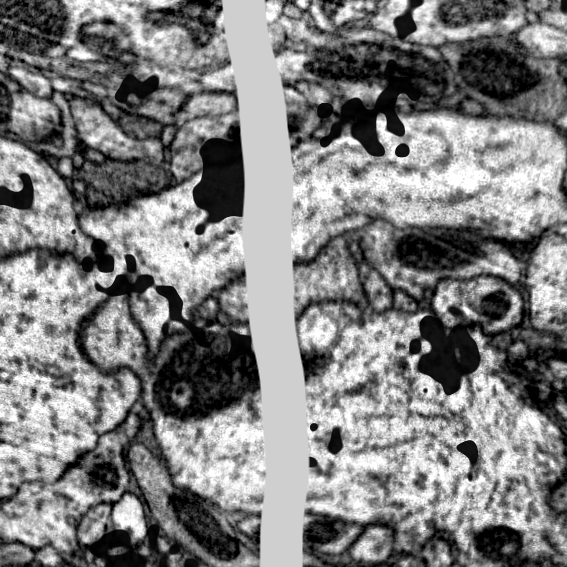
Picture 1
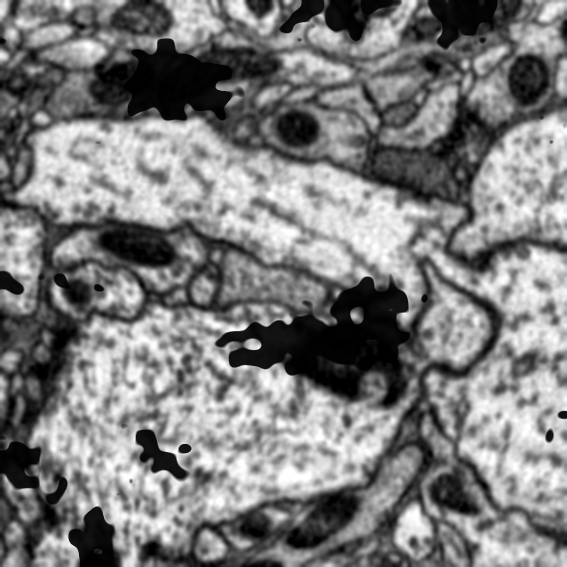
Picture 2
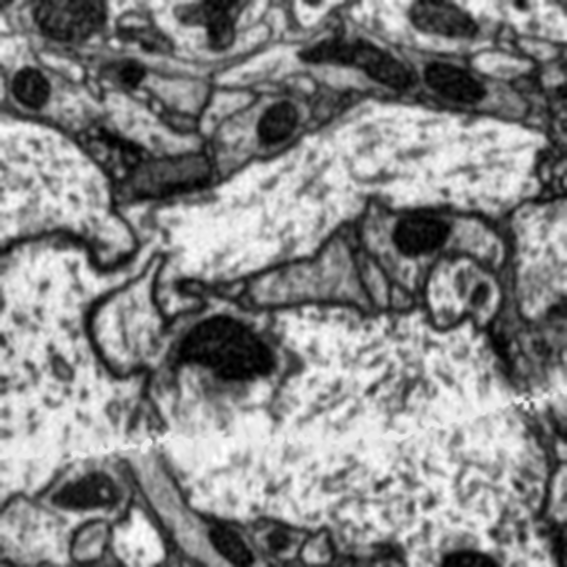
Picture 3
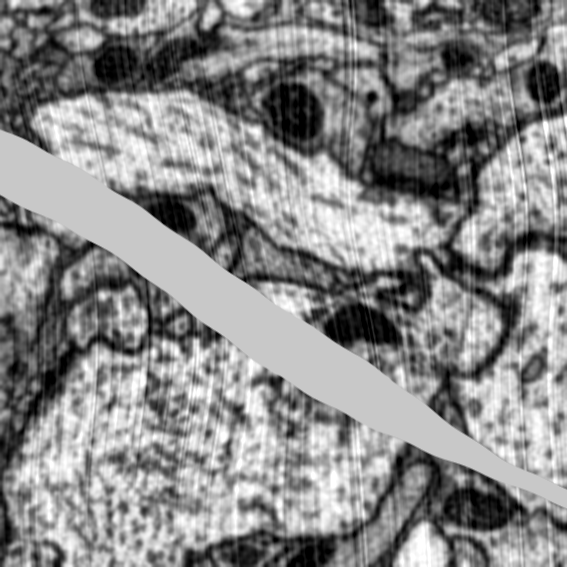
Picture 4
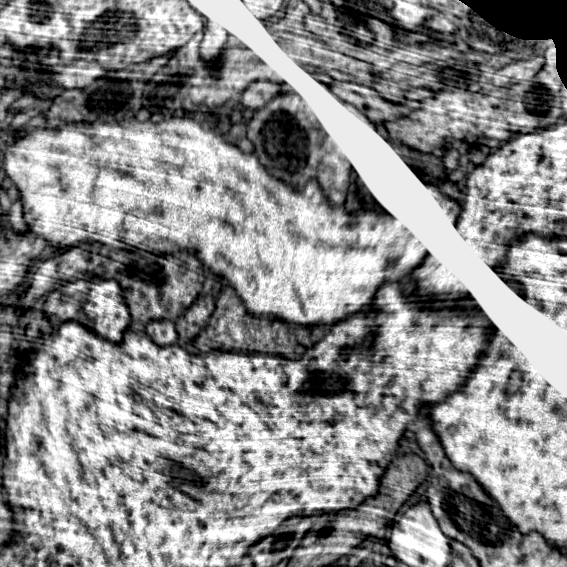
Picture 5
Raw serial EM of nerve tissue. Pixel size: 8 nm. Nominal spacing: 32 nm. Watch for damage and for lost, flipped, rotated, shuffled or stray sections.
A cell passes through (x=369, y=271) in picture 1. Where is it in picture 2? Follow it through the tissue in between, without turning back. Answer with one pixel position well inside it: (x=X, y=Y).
(x=201, y=292)

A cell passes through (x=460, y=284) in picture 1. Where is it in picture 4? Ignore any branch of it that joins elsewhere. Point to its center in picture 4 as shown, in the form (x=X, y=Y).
(x=120, y=317)

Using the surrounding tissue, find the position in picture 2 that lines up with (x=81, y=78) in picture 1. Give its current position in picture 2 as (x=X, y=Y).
(x=443, y=61)

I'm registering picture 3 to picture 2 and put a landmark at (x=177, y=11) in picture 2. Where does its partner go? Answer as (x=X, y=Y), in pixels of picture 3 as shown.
(x=401, y=5)

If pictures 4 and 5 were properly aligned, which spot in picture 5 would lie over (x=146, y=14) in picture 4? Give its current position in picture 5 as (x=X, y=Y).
(x=143, y=42)

